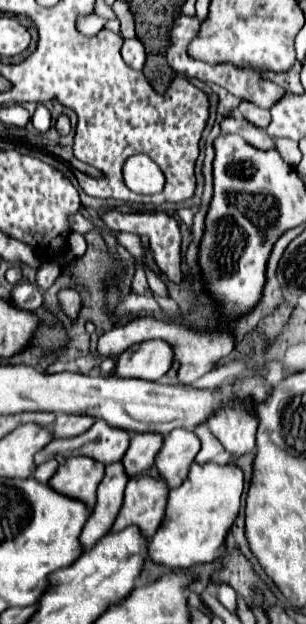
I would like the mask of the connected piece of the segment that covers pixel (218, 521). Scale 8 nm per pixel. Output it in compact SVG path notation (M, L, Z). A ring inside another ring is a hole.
M193 464L185 482L169 492L167 516L149 542L149 558L173 570L187 570L225 554L225 538L239 514L243 470L235 464Z

